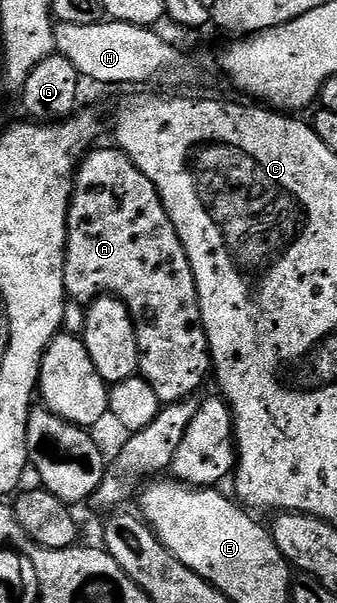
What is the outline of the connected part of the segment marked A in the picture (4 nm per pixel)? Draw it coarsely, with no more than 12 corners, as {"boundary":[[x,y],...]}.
{"boundary":[[115,146],[76,168],[64,294],[111,297],[161,405],[212,358],[186,249]]}

